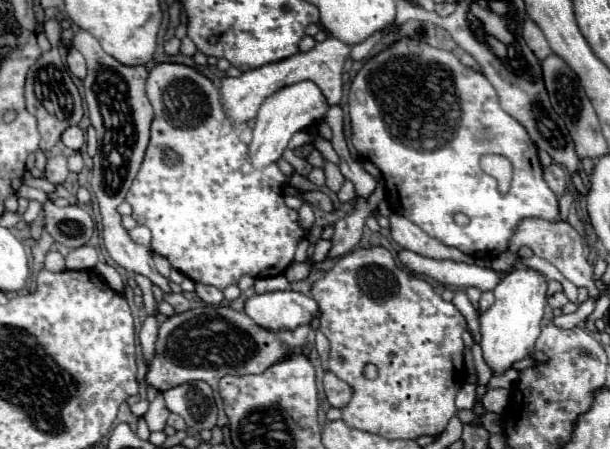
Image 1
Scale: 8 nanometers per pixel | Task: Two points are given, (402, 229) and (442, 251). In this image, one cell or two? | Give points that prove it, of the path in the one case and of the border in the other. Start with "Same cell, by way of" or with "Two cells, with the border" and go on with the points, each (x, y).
Same cell, by way of (428, 250)

